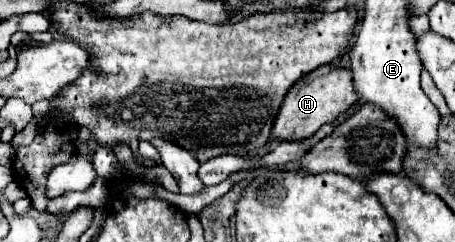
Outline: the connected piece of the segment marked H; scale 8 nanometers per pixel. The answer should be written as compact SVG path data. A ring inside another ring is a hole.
M320 66L300 78L284 96L282 106L274 118L270 140L300 140L310 138L322 124L334 122L340 112L354 104L354 90L350 84L350 68Z

